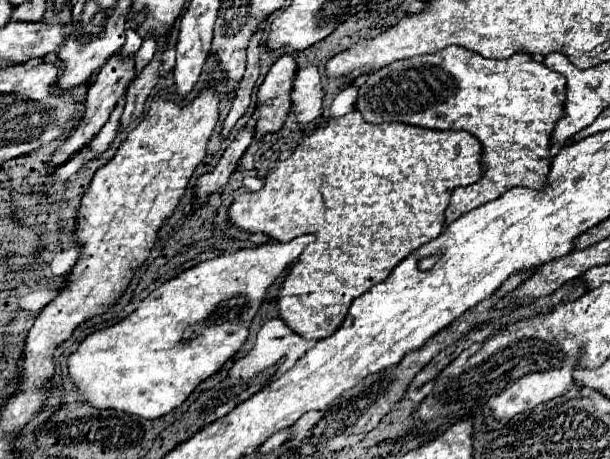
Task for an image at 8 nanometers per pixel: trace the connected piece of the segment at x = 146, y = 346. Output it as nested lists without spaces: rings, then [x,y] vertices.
[[[307,234],[287,244],[267,242],[257,248],[221,254],[213,260],[199,262],[195,268],[189,268],[177,278],[161,284],[139,304],[131,316],[115,326],[93,332],[79,344],[79,350],[69,356],[69,372],[79,388],[79,394],[95,408],[127,410],[129,414],[139,414],[149,420],[161,418],[179,408],[203,380],[217,374],[223,364],[239,352],[249,338],[251,322],[265,302],[269,286],[289,264],[299,258],[299,254],[311,242],[315,242],[315,236]]]

